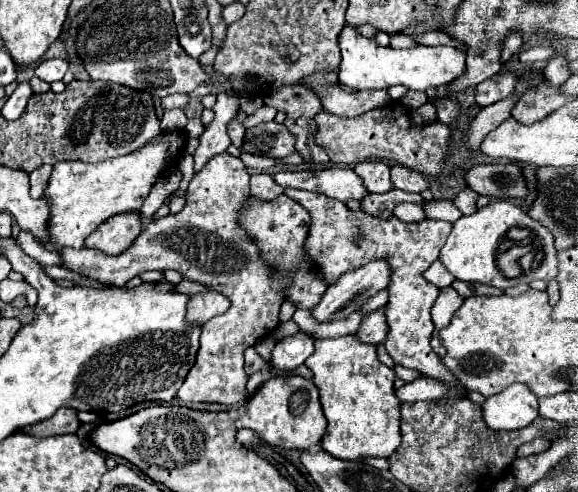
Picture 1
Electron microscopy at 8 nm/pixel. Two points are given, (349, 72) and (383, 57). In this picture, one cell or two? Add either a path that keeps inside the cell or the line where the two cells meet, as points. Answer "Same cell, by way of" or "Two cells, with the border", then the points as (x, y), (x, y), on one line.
Same cell, by way of (366, 65)

